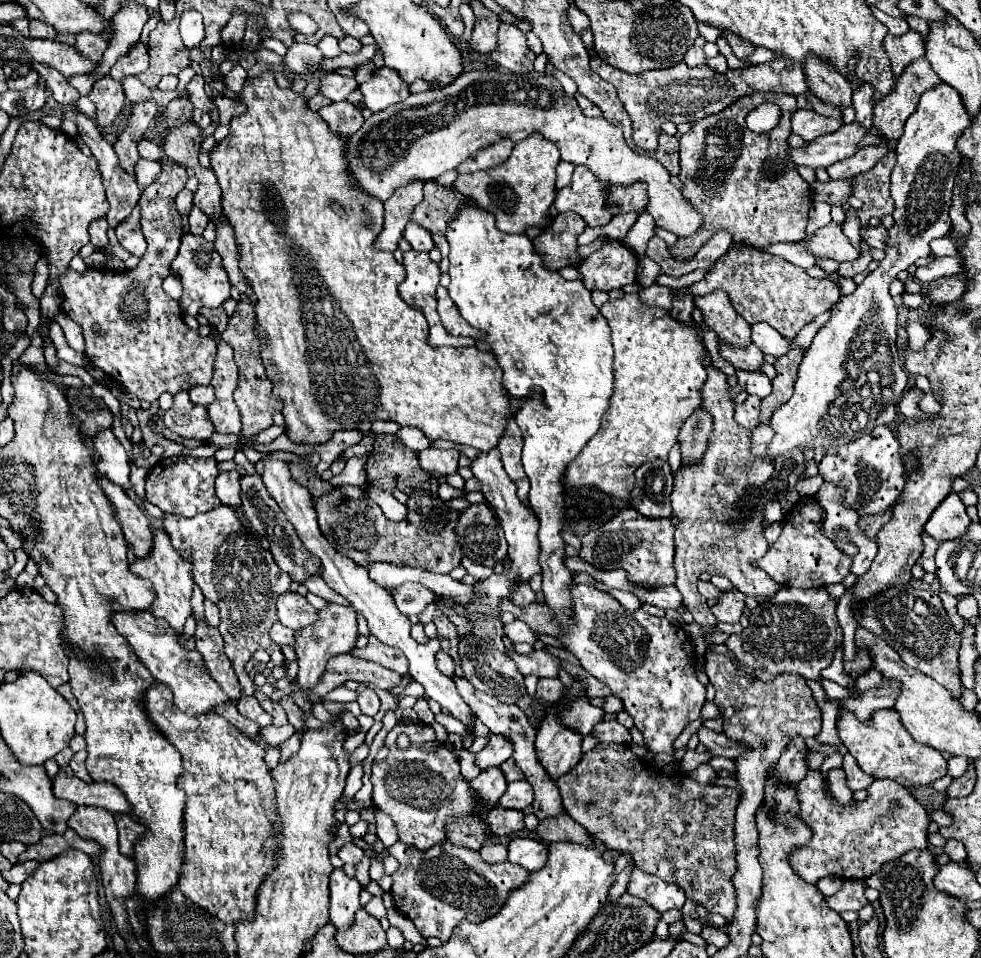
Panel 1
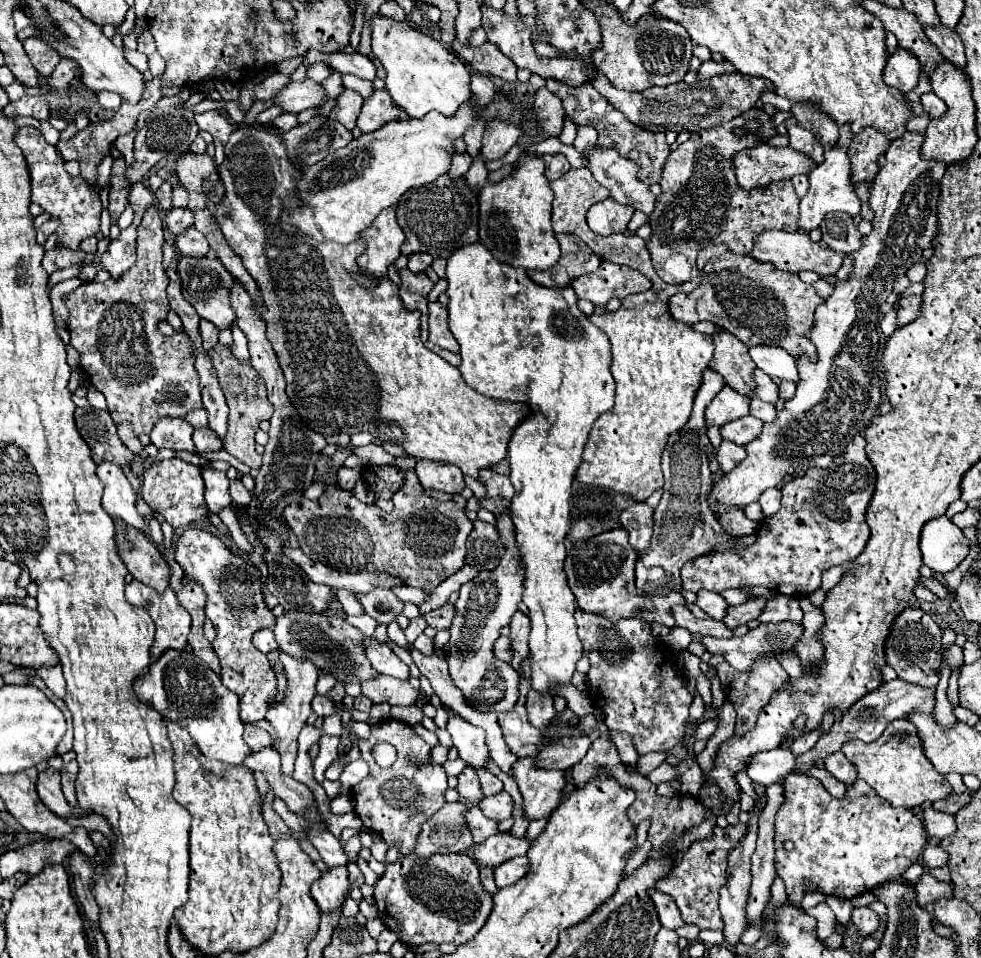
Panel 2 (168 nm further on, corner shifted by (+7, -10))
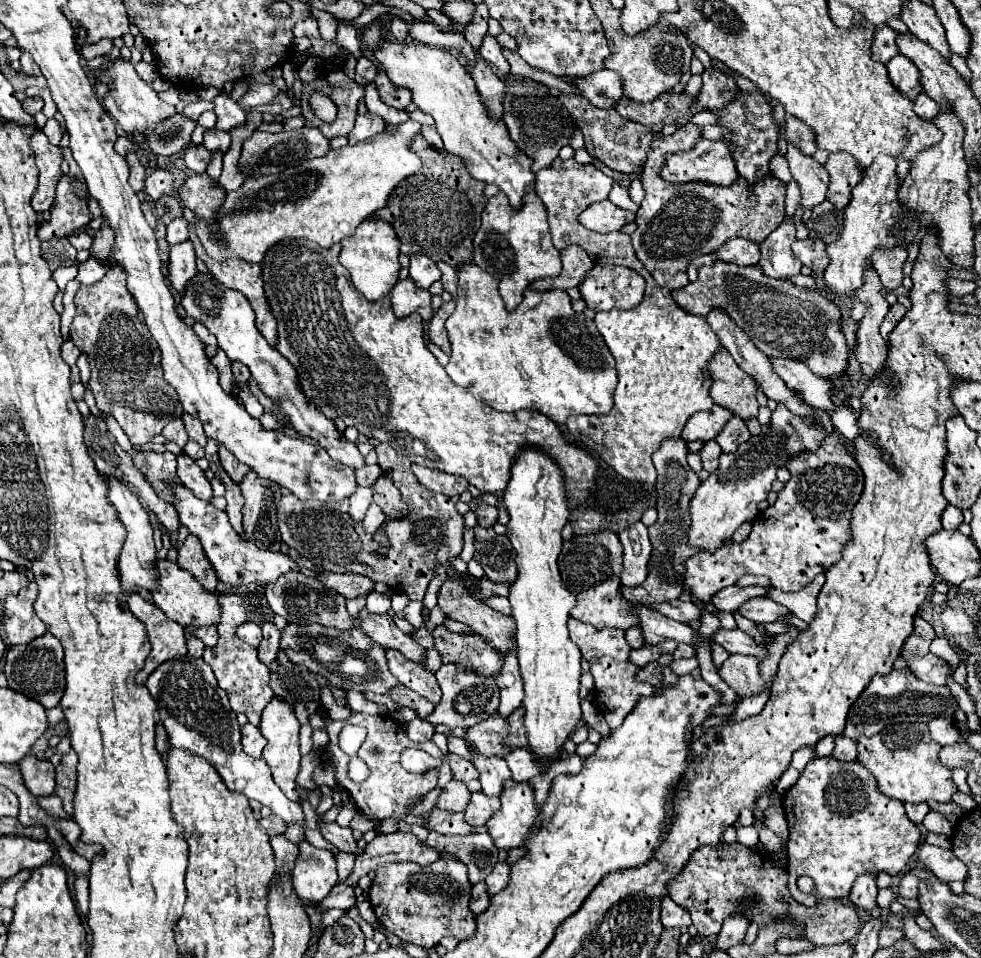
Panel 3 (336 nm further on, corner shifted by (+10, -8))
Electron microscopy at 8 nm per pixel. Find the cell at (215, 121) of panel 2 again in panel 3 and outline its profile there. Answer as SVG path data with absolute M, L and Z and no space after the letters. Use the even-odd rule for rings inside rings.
M210 128L206 130L204 134L204 146L214 152L214 150L220 150L220 152L226 152L228 146L230 146L230 134L228 132L218 132L218 128Z

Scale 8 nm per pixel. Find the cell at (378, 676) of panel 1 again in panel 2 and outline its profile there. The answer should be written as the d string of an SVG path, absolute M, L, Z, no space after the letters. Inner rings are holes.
M377 676L375 680L363 682L363 694L371 698L375 704L387 702L391 706L411 706L417 702L419 692L403 680L397 680L393 676Z

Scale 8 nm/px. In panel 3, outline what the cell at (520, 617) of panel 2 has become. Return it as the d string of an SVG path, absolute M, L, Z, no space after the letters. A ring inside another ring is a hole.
M516 646L506 652L504 656L504 666L496 676L496 684L500 686L500 706L498 712L500 716L508 718L512 714L512 710L516 710L522 704L522 676L520 676L520 668L518 668L518 654L516 654Z

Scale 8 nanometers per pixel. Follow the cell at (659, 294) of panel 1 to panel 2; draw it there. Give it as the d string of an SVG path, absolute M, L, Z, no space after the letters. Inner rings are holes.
M725 252L705 264L703 282L697 290L689 294L677 292L669 304L673 318L679 322L697 324L709 320L737 336L749 348L759 344L779 346L793 358L807 356L811 362L817 362L815 344L807 334L815 324L815 308L821 302L823 298L817 296L815 288L801 282L797 274L775 270L775 266L765 262L753 262L749 256Z

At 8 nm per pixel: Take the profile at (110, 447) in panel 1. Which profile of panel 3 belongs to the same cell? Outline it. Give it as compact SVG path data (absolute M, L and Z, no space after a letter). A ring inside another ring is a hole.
M106 476L104 480L108 484L108 494L106 496L108 496L110 504L116 508L118 520L122 522L122 526L128 532L124 548L122 548L122 554L120 554L120 560L118 560L118 572L120 572L120 580L122 580L122 590L126 594L134 592L134 586L152 590L156 586L158 572L154 568L156 546L154 546L154 540L152 540L152 526L150 526L148 510L142 506L142 502L138 500L138 496L132 492L132 488L128 484L122 484L122 482L114 480L114 476Z

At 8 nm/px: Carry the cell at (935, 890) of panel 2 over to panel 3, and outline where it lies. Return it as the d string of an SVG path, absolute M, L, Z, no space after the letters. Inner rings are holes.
M924 868L910 870L910 872L906 872L900 878L900 890L898 890L898 894L902 898L918 898L918 884L922 880L938 880L938 878L930 870L924 870Z

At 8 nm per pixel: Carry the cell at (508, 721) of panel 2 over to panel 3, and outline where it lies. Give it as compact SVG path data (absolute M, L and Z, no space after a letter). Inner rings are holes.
M494 712L494 716L488 716L486 720L482 720L482 724L468 728L464 740L486 756L506 756L506 752L512 752L512 748L506 748L506 744L502 744L502 740L506 740L506 732L510 732L508 720L502 720L502 716Z

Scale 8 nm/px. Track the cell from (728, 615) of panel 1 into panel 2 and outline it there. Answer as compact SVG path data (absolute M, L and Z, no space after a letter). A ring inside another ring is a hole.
M757 596L757 598L747 600L747 602L741 604L741 606L731 606L731 608L729 608L729 614L727 614L727 618L725 618L723 622L733 630L733 628L737 628L739 624L747 624L747 622L751 622L751 620L757 620L757 618L761 616L763 608L765 608L765 602L767 602L767 598Z

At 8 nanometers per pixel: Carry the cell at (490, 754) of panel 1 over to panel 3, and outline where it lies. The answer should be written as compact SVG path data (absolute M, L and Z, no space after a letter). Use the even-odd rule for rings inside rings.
M450 780L442 788L442 794L436 806L448 812L464 812L468 802L470 802L470 790L466 790L466 786L460 780Z

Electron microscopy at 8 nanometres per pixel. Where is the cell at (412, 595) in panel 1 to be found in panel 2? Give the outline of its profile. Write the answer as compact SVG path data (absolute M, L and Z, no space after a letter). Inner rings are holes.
M375 588L367 594L355 594L355 596L363 604L365 612L375 620L379 620L381 624L389 624L403 610L403 602L391 590L385 588Z

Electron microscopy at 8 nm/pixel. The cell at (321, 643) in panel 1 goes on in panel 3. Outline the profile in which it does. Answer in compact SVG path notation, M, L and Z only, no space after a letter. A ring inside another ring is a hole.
M278 696L272 698L272 702L264 708L262 712L262 722L260 722L260 732L262 736L268 740L264 752L262 752L262 758L266 760L266 764L272 768L272 776L274 776L274 782L282 788L282 792L298 802L298 792L294 790L296 788L296 776L298 776L298 770L300 770L300 748L298 748L298 730L300 730L300 724L294 716L294 708L290 708L288 704L284 704L284 700L278 700Z

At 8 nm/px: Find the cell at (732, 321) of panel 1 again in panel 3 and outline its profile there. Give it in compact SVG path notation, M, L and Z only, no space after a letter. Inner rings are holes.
M720 348L708 362L712 378L710 396L716 404L732 410L736 416L748 420L758 414L754 378L742 372L726 348Z

